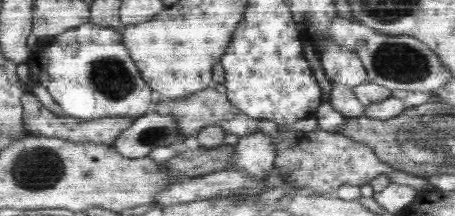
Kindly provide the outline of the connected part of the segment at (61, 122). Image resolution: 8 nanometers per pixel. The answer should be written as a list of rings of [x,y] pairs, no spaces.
[[[27,89],[24,95],[22,95],[23,107],[23,123],[28,128],[29,133],[36,134],[38,136],[46,137],[59,137],[71,142],[94,142],[101,144],[113,145],[114,141],[120,137],[120,133],[125,129],[128,129],[134,118],[128,117],[108,117],[93,120],[83,120],[80,118],[71,118],[68,115],[54,115],[50,112],[42,103],[36,98],[36,96]]]

